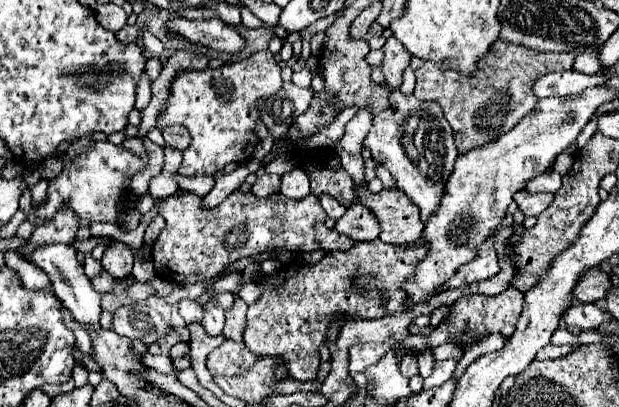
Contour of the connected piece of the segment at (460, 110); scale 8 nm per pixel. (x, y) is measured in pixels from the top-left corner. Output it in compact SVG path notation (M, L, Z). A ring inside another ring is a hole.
M497 40L493 48L489 48L489 56L477 64L477 72L473 72L473 76L461 76L461 72L453 72L451 68L437 68L437 64L425 62L415 70L415 96L419 100L431 98L441 104L445 118L455 132L455 146L459 154L463 154L471 148L493 142L499 134L511 130L529 110L535 108L539 100L533 94L535 80L553 70L569 70L573 66L573 58L573 52L543 54Z

